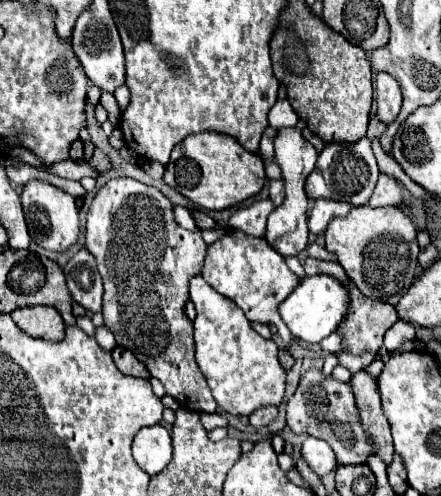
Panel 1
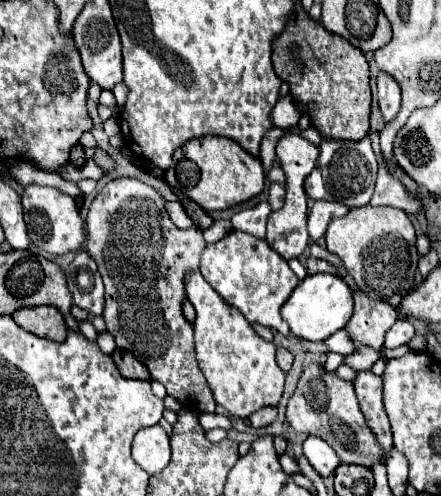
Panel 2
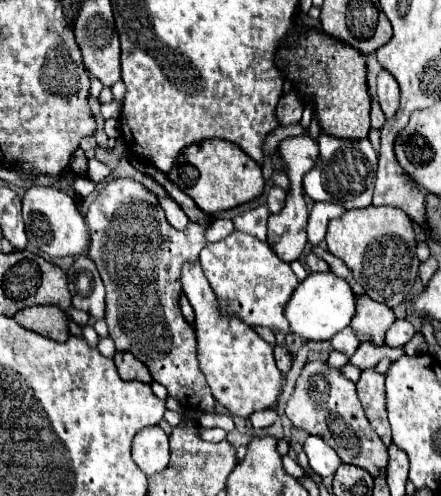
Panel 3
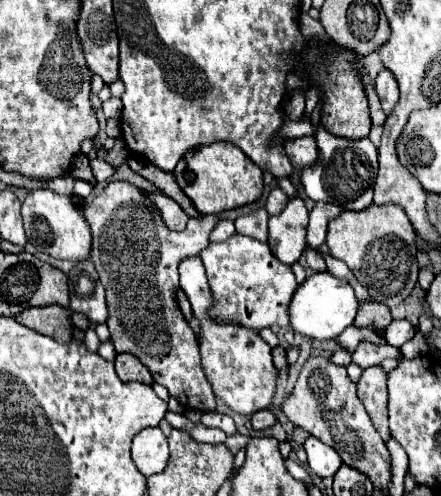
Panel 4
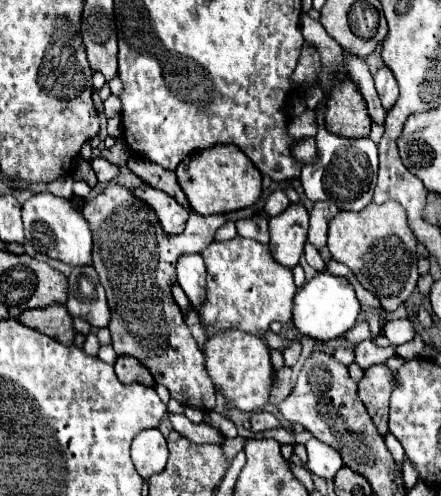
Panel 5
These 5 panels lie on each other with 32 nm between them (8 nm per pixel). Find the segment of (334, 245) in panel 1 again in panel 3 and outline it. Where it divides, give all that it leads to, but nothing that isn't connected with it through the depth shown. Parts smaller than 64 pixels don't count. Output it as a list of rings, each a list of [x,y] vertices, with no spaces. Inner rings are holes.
[[[366,206],[348,210],[346,216],[330,220],[326,242],[328,252],[338,256],[348,266],[356,282],[372,300],[386,302],[390,308],[396,308],[406,300],[418,276],[420,262],[416,256],[416,234],[412,220],[400,208]]]

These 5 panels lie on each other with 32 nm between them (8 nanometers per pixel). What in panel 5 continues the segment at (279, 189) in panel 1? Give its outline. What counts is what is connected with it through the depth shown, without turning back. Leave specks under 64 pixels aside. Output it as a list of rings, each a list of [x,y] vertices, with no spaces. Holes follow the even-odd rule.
[[[274,190],[274,192],[268,196],[268,200],[266,200],[266,204],[264,204],[264,210],[266,210],[268,216],[276,216],[276,214],[284,212],[284,210],[288,208],[288,204],[290,204],[288,196],[286,196],[282,190]]]

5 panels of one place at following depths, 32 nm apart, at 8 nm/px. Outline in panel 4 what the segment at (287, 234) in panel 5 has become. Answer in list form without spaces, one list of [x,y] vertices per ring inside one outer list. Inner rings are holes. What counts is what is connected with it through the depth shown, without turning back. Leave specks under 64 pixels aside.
[[[300,196],[288,200],[286,208],[278,216],[268,220],[268,246],[274,256],[284,264],[294,264],[306,248],[308,210]]]

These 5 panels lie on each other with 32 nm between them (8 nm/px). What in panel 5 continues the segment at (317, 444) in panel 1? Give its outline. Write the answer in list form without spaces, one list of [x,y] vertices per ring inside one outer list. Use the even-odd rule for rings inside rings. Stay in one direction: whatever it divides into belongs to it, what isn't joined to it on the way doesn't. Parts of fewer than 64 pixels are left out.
[[[310,438],[306,442],[306,450],[308,450],[308,462],[306,462],[308,470],[326,480],[334,478],[334,474],[344,466],[340,454],[332,446],[320,442],[318,438]]]

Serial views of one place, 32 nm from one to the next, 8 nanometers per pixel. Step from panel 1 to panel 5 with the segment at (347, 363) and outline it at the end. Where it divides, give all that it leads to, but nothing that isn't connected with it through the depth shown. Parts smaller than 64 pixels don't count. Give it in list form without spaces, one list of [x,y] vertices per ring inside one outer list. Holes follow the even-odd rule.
[[[364,340],[364,342],[360,342],[360,344],[356,346],[354,354],[356,354],[354,362],[356,362],[362,370],[366,370],[366,368],[370,368],[370,366],[374,366],[374,364],[382,364],[384,360],[396,356],[396,350],[394,350],[392,346],[380,348],[380,346],[376,346],[374,342]]]

